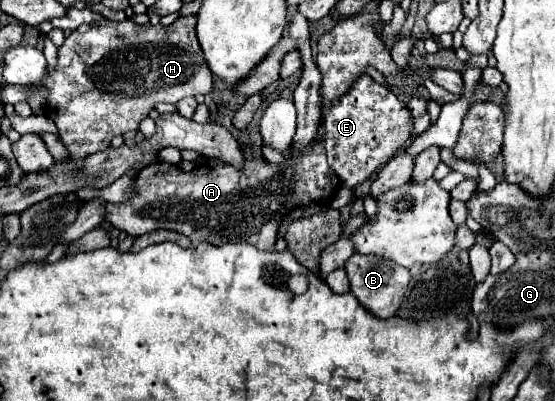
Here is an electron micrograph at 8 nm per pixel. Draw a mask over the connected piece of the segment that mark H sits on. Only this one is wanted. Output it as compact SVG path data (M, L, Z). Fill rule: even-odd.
M179 16L171 26L139 26L131 20L103 20L97 24L83 24L65 38L57 54L57 64L43 74L39 84L47 88L47 116L57 124L61 142L69 150L69 160L81 160L89 154L103 152L115 136L139 130L139 122L149 116L157 102L179 102L185 96L211 92L213 76L199 50L195 24L197 16Z

